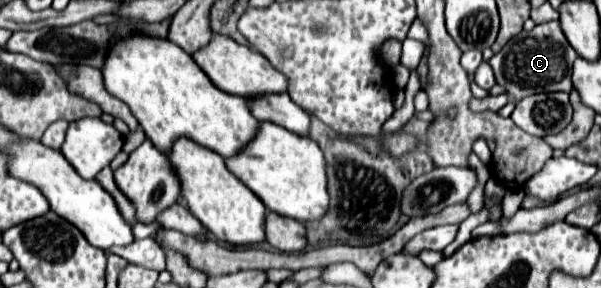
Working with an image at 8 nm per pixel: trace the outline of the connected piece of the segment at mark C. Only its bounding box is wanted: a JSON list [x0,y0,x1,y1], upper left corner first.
[490,21,576,99]

